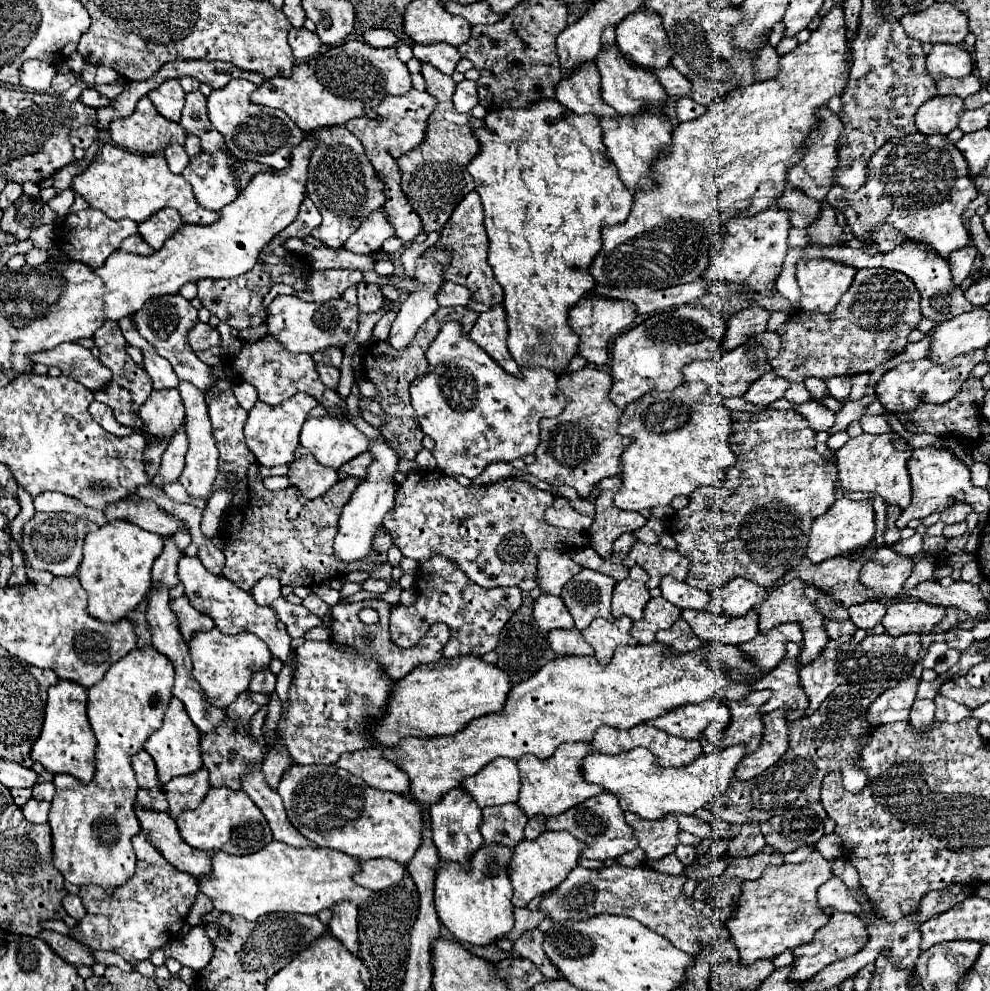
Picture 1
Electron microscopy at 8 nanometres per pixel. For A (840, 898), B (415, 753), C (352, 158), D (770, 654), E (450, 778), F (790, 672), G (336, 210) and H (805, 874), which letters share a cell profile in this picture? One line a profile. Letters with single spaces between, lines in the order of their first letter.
A
B E
C G
D
F
H

